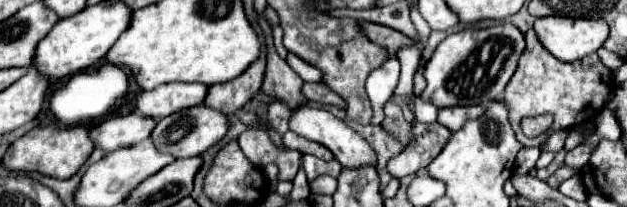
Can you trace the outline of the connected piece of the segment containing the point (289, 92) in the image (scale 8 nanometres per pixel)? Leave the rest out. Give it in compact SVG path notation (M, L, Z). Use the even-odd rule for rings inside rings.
M257 16L257 20L259 20L259 26L263 28L265 42L267 42L267 66L265 66L265 78L263 78L263 92L273 94L275 98L287 102L291 108L297 108L297 104L305 102L305 98L301 96L303 80L277 54L273 46L271 26L261 16Z

